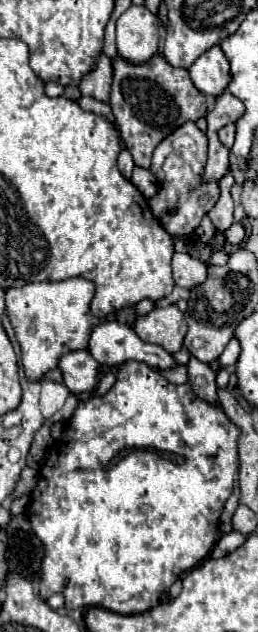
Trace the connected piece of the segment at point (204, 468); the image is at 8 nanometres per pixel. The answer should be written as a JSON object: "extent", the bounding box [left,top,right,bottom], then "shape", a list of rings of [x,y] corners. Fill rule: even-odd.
{"extent":[27,361,241,615],"shape":[[[125,361],[115,373],[115,385],[105,395],[95,395],[87,401],[79,401],[61,439],[53,445],[45,465],[41,467],[37,487],[31,491],[31,505],[27,517],[31,521],[35,535],[43,543],[43,551],[45,551],[39,571],[41,597],[49,599],[55,593],[61,593],[65,597],[67,609],[95,605],[123,615],[143,613],[155,607],[159,603],[161,593],[167,593],[181,573],[203,563],[215,545],[217,531],[219,531],[219,517],[225,501],[233,491],[233,483],[239,469],[239,435],[241,435],[239,427],[227,417],[223,407],[219,403],[207,403],[199,399],[189,383],[171,385],[159,373],[159,369],[147,367],[147,363],[139,363],[139,361]]]}

